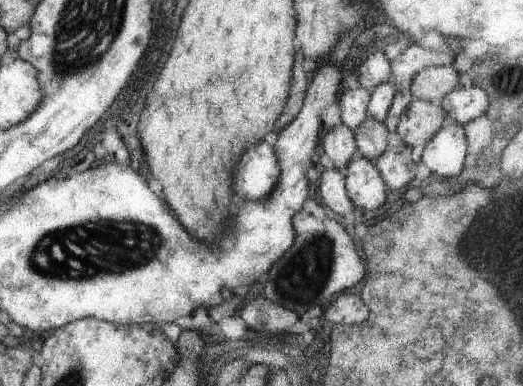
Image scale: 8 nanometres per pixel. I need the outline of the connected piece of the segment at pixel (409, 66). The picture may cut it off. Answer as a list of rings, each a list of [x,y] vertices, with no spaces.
[[[414,42],[405,47],[393,60],[389,61],[391,70],[391,83],[394,87],[394,96],[388,107],[383,123],[388,132],[394,132],[402,110],[413,99],[410,92],[412,76],[423,68],[434,65],[450,65],[453,53],[451,51],[439,52],[429,49],[424,43]]]

